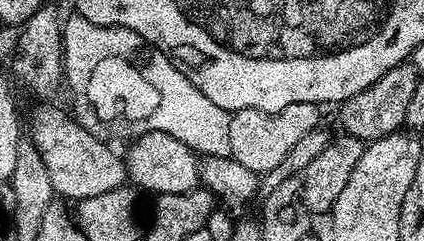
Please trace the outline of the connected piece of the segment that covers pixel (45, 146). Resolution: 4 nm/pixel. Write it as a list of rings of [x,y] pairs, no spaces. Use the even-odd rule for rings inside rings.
[[[45,104],[41,115],[33,122],[31,141],[43,156],[43,164],[47,164],[47,173],[51,175],[54,195],[72,200],[103,196],[103,192],[111,192],[115,188],[126,185],[127,166],[117,159],[117,154],[101,138],[96,138],[89,130],[84,130],[73,118],[68,118],[61,110]]]

